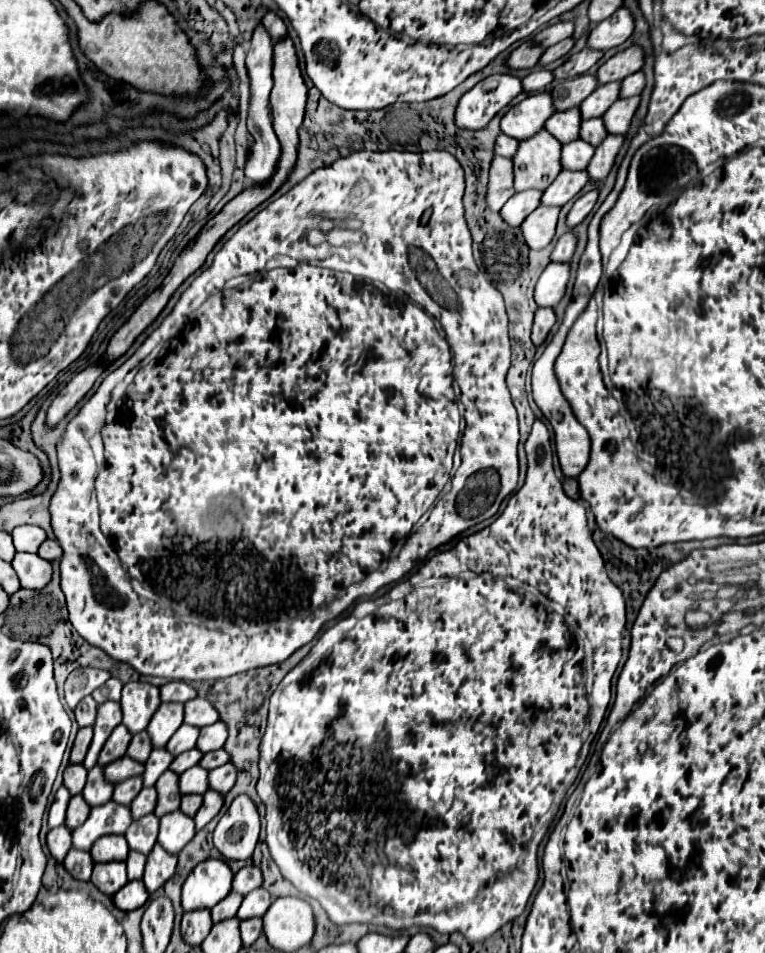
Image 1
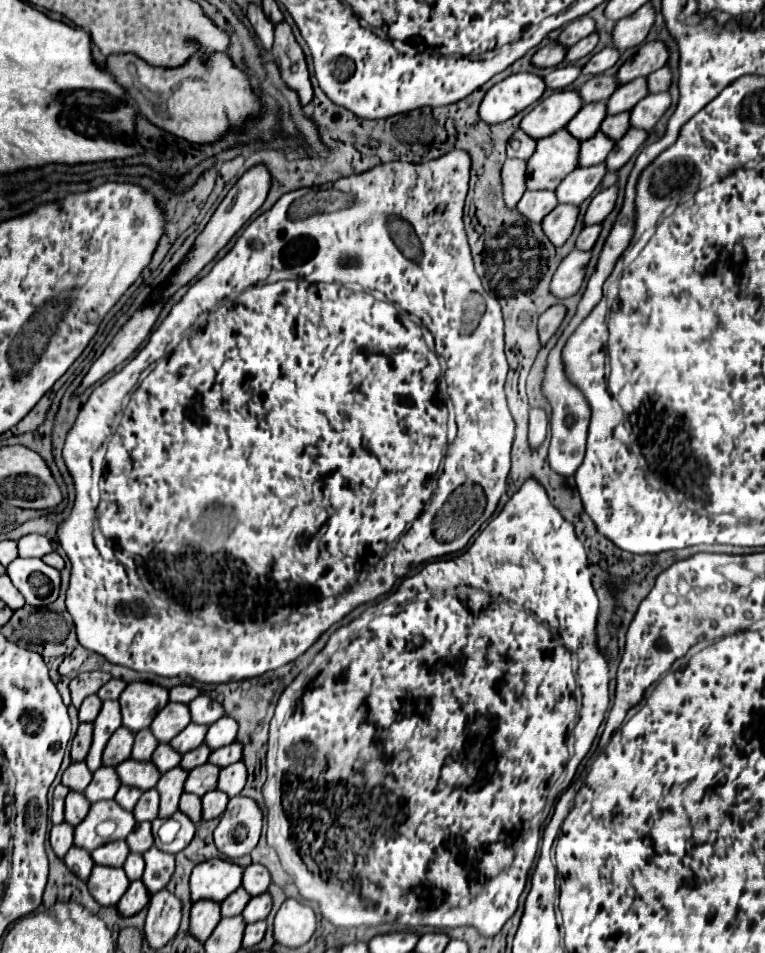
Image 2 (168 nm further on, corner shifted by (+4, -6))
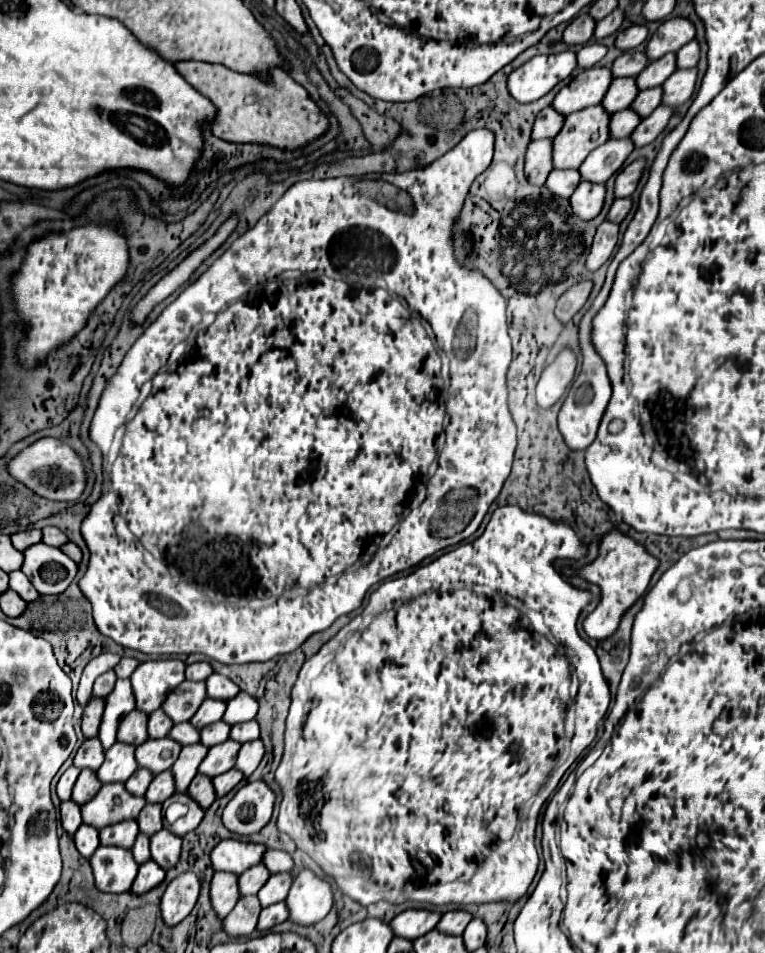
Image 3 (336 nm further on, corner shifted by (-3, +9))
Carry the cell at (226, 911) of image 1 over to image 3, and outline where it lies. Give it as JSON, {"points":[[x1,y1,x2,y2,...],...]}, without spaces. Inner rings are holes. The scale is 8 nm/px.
{"points":[[257,863,255,867,247,869,243,875,239,875,241,895,257,895,269,877,271,877,271,873,269,873,269,869,265,869,263,863]]}

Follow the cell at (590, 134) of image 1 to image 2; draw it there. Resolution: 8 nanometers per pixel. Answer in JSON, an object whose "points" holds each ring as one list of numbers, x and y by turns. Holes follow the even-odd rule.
{"points":[[622,112,622,114,616,114,616,116,608,116,604,118,604,124,600,124,600,130,610,138,610,140,620,140,626,130,630,128,628,126,628,112]]}

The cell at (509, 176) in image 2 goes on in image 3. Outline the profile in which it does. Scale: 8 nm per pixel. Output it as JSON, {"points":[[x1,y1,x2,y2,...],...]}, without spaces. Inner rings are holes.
{"points":[[551,139,531,141,525,159,525,175,533,185,545,185,547,173,551,173]]}

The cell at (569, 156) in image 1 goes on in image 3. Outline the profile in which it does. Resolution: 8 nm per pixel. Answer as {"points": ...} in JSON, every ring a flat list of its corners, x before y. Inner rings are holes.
{"points":[[631,107,629,109,623,109,619,113,613,113,611,115,611,137,613,139,621,139,621,137,629,137,635,127,641,123,641,117,637,111,633,111]]}

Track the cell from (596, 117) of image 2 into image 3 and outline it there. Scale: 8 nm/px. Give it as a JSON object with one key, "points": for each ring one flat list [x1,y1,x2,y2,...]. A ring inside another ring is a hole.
{"points":[[619,77,619,79,613,79,613,83,603,99,603,105,609,113,615,113,615,111,631,107,631,101,635,101,637,95,639,95,639,89,637,89,635,79,633,77]]}

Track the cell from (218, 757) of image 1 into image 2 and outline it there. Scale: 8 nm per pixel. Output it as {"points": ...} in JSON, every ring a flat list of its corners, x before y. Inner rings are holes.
{"points":[[234,742,234,744,228,744,228,746,220,748,220,750,214,750,214,752,210,754,208,762,224,768,224,766,228,766,228,764,238,762,240,758,242,758,242,746,240,746,238,742]]}

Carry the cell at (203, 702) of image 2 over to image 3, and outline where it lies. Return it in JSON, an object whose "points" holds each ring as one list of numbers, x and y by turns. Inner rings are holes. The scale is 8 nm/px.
{"points":[[213,673,207,679,207,695,209,697,217,697,217,699,223,699,223,701,229,701,237,693,239,693,239,687,229,677,223,677,221,673]]}

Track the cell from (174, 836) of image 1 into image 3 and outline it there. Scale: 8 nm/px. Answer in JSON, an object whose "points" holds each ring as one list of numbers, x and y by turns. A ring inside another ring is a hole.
{"points":[[175,793,173,797,169,797,169,799,163,803,163,809,165,809,169,803,173,803,173,801,187,803,189,813,187,813,185,817,177,819,175,823,167,823,167,821,165,821,165,827,167,827,171,833,175,833,175,835,183,837,183,835,187,835,189,831,197,829,197,825,201,823,201,819,203,819,203,813,205,813,205,811,203,811,203,809,201,809,201,805,199,805,199,803,195,803,187,793]]}

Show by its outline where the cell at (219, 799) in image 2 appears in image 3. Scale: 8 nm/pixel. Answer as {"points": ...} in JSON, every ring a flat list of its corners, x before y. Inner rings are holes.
{"points":[[229,769,229,771,225,771,225,773,221,773,221,775,217,775,215,779,213,779,213,785,215,785,215,793,217,793,217,797,223,797,223,795,227,795,239,781,243,779,243,773,239,773,237,769]]}

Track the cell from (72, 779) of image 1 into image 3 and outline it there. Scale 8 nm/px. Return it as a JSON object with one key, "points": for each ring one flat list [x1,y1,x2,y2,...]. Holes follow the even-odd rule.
{"points":[[85,739,85,743,79,747,73,765,79,769,93,769,97,771,103,763,103,747,101,741,95,739]]}

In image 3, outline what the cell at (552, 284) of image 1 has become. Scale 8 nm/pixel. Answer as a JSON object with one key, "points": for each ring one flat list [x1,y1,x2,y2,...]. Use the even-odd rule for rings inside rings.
{"points":[[611,221,601,223,595,233,591,253,587,257,587,269,597,271,611,257,617,241,619,241,619,225,611,223]]}

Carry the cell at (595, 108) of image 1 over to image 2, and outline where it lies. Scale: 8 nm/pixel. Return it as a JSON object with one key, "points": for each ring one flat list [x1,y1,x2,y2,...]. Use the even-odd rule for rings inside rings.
{"points":[[636,78,632,82,620,84,620,88,616,88,616,92,606,102,608,104,608,114,628,112,646,94,648,94,648,90,646,90,646,78]]}

